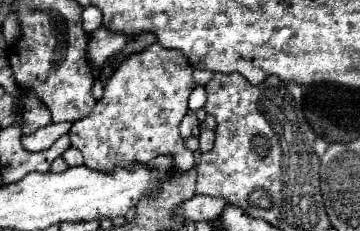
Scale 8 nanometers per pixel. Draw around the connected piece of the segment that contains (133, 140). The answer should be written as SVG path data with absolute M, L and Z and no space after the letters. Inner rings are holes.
M152 44L150 48L126 58L104 86L104 94L94 110L86 118L76 120L68 132L70 144L84 154L84 164L92 166L94 170L112 170L112 166L130 166L132 162L148 164L160 154L172 154L176 156L172 164L176 170L190 170L194 166L194 154L184 148L178 126L188 112L188 96L196 86L192 70L194 68L182 52L168 50L160 44Z

